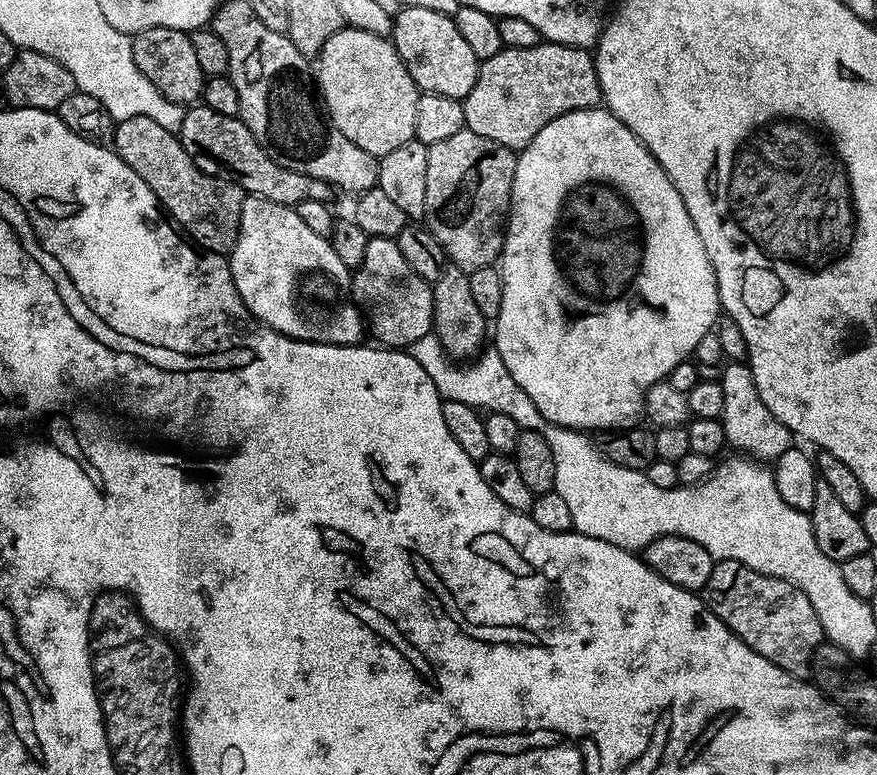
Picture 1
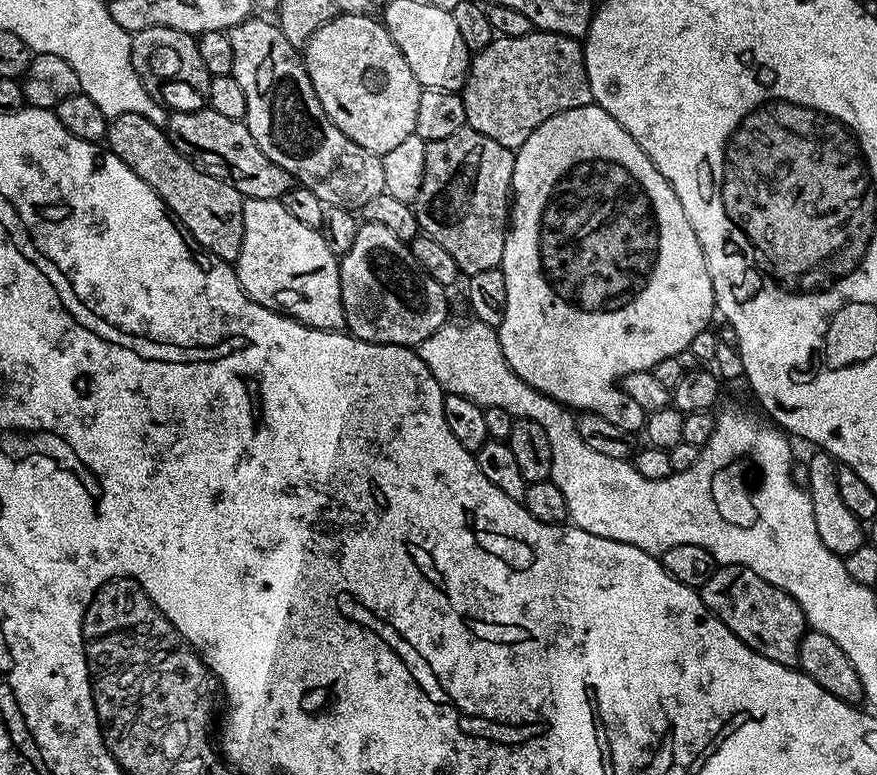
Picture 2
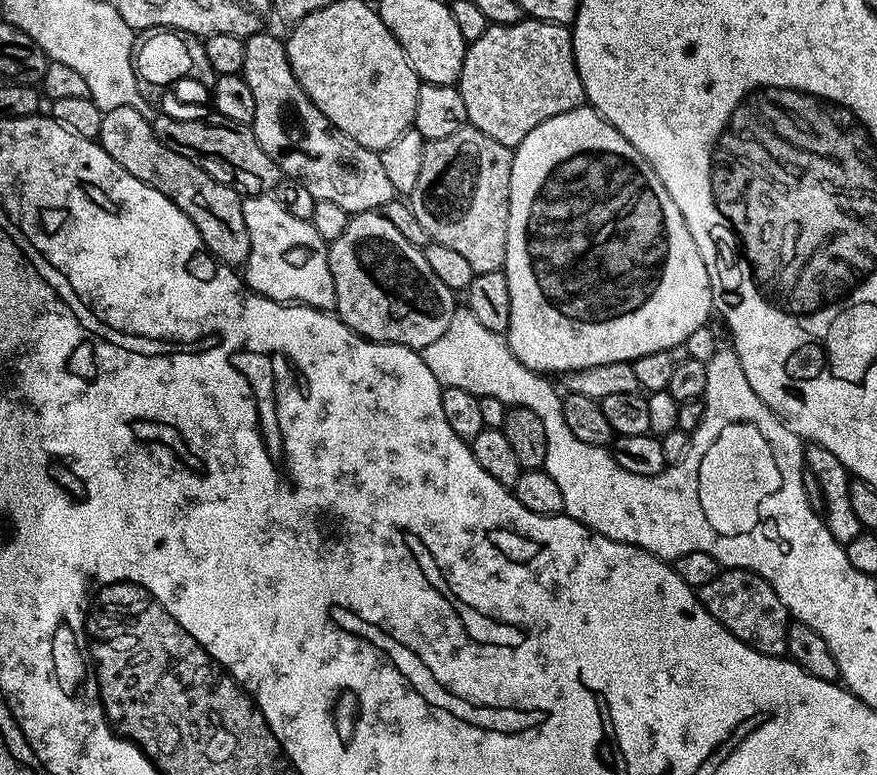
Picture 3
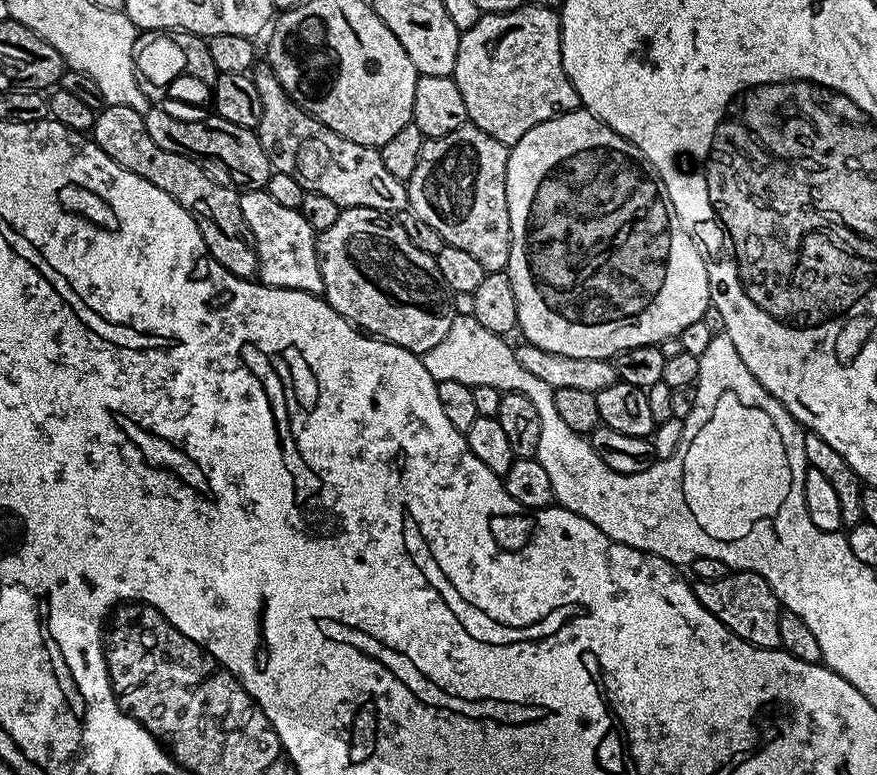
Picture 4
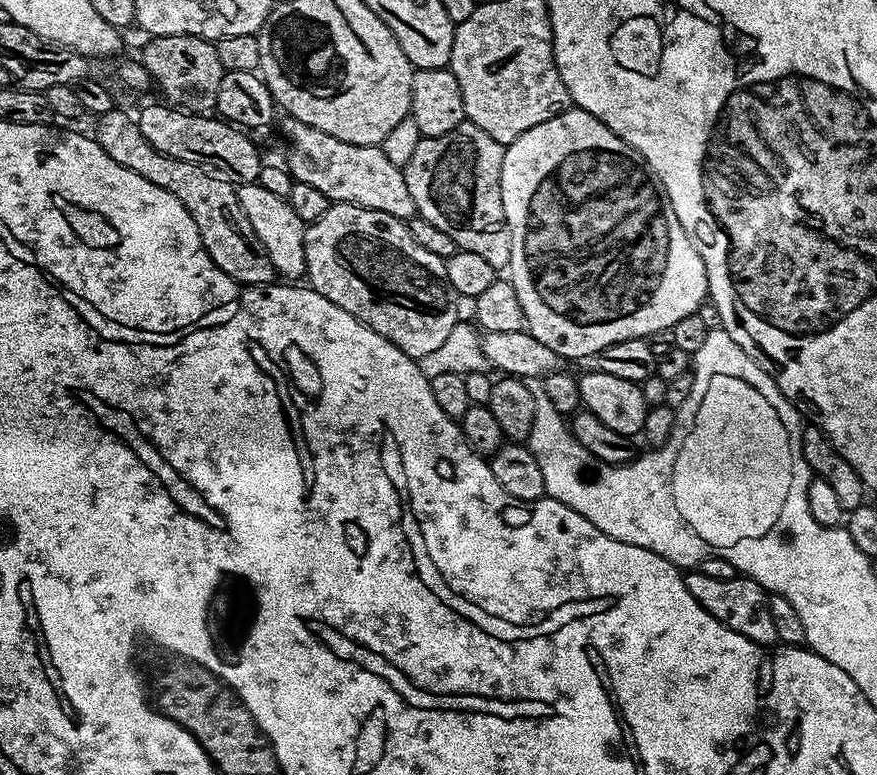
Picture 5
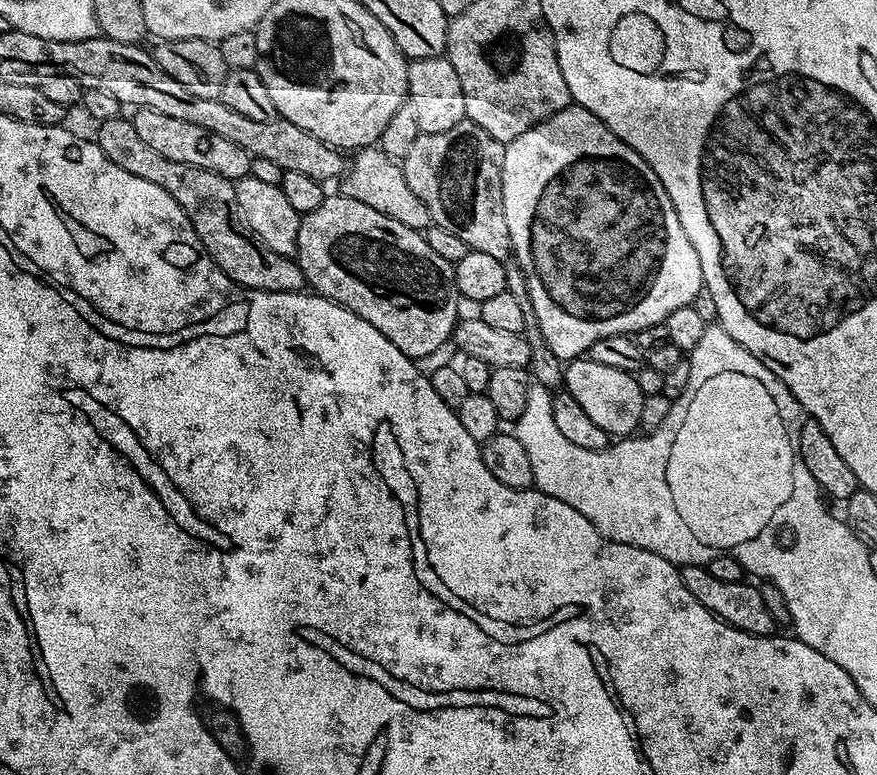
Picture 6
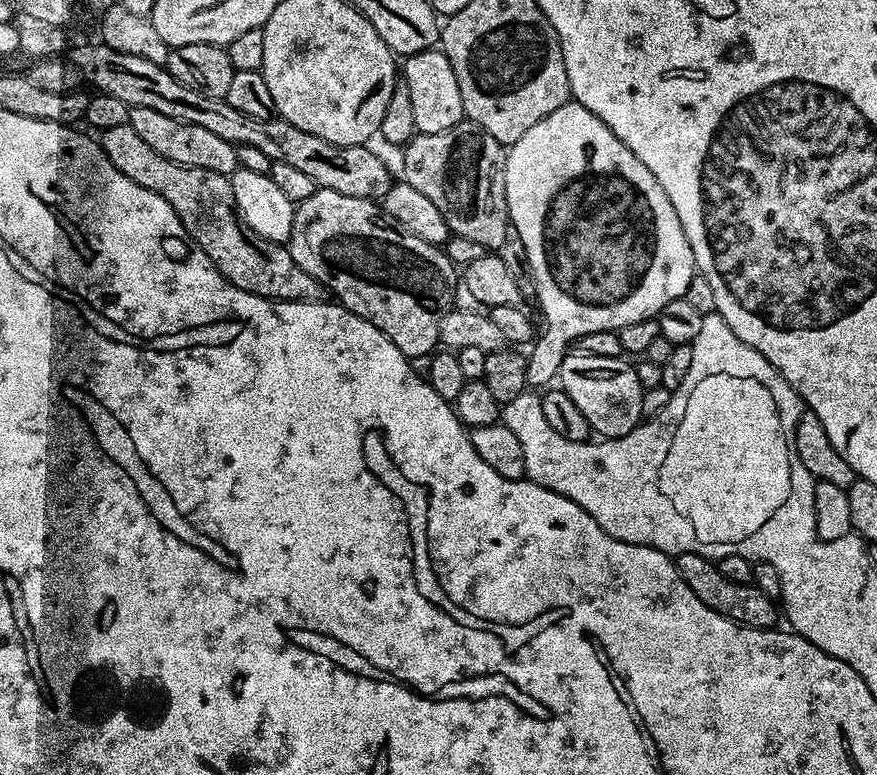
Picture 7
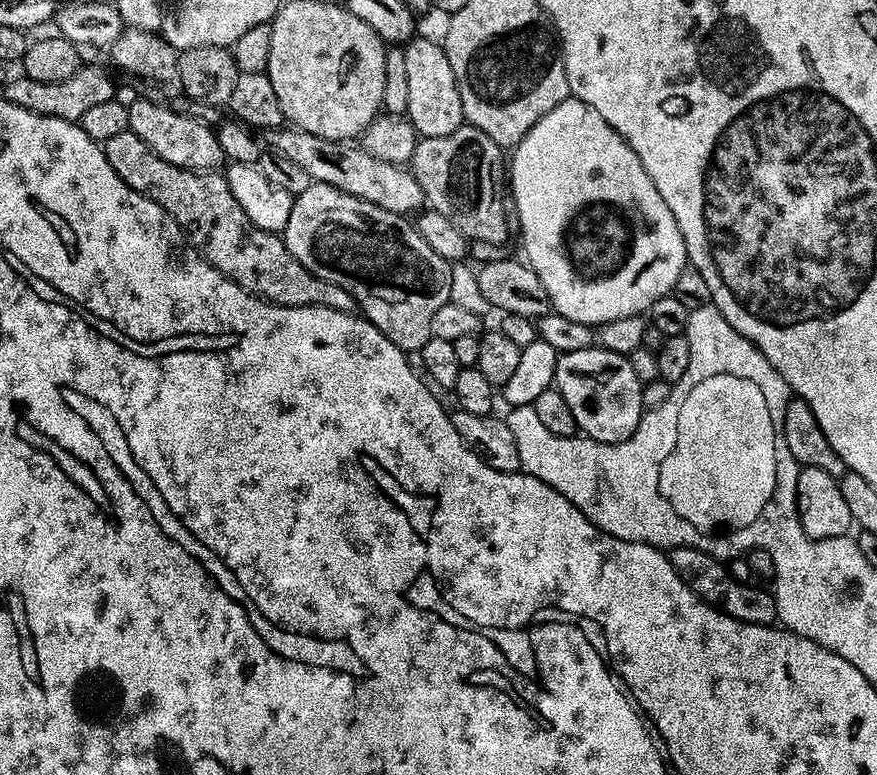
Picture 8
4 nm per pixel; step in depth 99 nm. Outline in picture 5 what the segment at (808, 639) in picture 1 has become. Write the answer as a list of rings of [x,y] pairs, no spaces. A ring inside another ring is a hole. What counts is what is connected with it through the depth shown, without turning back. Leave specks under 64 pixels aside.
[[[698,570],[689,571],[684,581],[686,590],[694,594],[698,606],[702,606],[702,610],[706,610],[714,618],[718,618],[722,626],[750,638],[756,644],[772,646],[777,643],[774,617],[771,616],[768,605],[769,593],[765,592],[758,582],[739,574],[734,578],[710,578]]]

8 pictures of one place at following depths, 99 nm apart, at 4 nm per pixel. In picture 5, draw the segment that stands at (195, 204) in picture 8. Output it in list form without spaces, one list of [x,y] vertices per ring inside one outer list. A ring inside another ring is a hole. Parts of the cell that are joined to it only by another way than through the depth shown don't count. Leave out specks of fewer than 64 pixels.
[[[113,106],[106,114],[96,116],[94,122],[94,139],[106,154],[110,154],[110,158],[114,158],[114,162],[118,162],[118,166],[126,166],[126,170],[142,174],[146,182],[154,182],[154,186],[174,194],[174,198],[186,206],[190,218],[194,218],[194,226],[198,226],[204,249],[218,270],[240,284],[270,284],[277,279],[274,262],[270,262],[266,246],[258,242],[258,234],[254,234],[254,226],[250,226],[250,218],[246,218],[233,185],[222,182],[222,178],[210,178],[202,166],[194,166],[191,162],[182,162],[154,150],[154,146],[142,138],[142,130],[135,119],[119,112],[119,107]]]

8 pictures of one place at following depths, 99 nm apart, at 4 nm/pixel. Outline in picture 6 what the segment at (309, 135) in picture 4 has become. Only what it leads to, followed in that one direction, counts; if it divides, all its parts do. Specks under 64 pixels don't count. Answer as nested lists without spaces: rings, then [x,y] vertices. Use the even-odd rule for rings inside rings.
[[[379,147],[361,148],[351,157],[350,167],[342,180],[343,184],[343,195],[358,202],[366,202],[366,206],[378,210],[378,214],[386,214],[402,222],[402,226],[423,230],[432,223],[430,210],[426,210],[422,198],[418,198],[418,194],[410,190],[410,182],[406,182],[403,167],[381,152]]]

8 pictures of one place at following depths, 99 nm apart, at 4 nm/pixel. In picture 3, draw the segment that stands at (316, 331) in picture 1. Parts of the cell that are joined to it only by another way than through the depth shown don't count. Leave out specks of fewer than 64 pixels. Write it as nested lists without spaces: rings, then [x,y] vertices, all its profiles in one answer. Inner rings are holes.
[[[270,194],[243,197],[242,218],[246,218],[246,230],[250,230],[250,254],[242,266],[242,279],[253,292],[276,300],[279,304],[302,304],[305,308],[332,310],[336,307],[334,278],[330,278],[328,244],[318,238],[311,222],[294,218],[287,210],[282,210]]]

